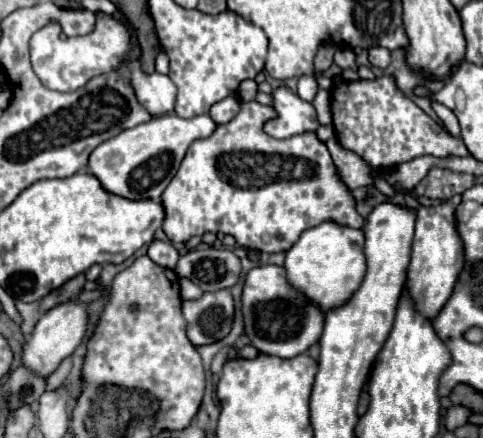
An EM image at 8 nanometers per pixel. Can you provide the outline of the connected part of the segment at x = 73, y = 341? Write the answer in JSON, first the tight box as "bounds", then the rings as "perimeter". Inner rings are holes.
{"bounds":[22,300,88,376],"perimeter":[[[68,300],[64,304],[54,306],[38,320],[32,336],[26,340],[22,356],[24,366],[38,376],[50,376],[60,366],[60,362],[76,350],[76,346],[82,342],[86,334],[86,328],[88,328],[88,304],[78,300]]]}

